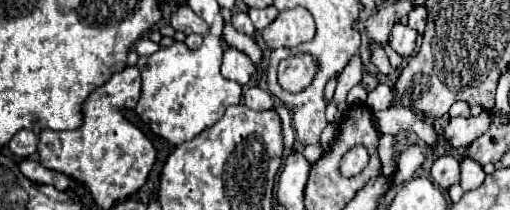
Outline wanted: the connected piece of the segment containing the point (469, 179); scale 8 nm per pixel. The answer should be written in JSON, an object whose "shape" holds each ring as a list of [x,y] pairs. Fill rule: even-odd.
{"shape":[[[463,158],[461,160],[461,188],[465,192],[469,192],[473,188],[479,188],[483,184],[483,180],[485,180],[483,168],[477,162],[473,162],[471,158]]]}

